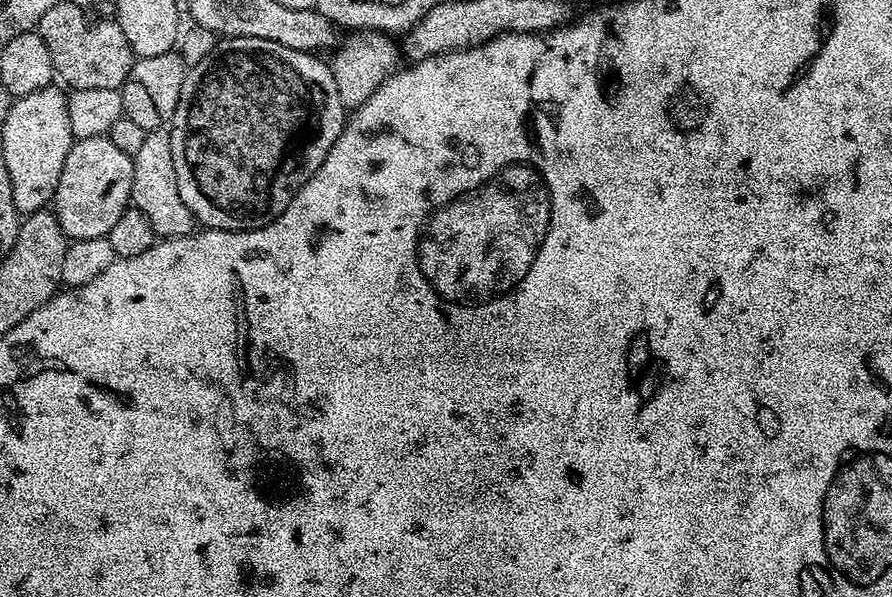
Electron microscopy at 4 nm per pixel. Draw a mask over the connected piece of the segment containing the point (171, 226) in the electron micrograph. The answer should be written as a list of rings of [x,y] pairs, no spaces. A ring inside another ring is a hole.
[[[167,127],[146,131],[146,138],[138,154],[132,157],[132,198],[131,203],[139,212],[150,218],[150,226],[157,237],[188,236],[194,230],[192,211],[182,202],[178,194],[178,178],[174,174],[174,150],[172,134]]]

